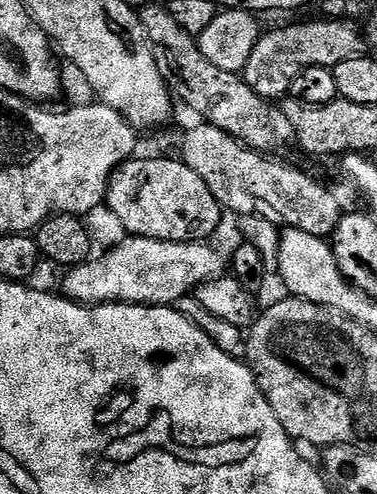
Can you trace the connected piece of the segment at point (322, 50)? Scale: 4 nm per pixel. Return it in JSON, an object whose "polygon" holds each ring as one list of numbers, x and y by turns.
{"polygon":[[318,19,319,21,305,21,301,25,287,25,284,29,275,29,272,33,264,32,259,38,257,47,253,49,253,55,249,55,249,63,245,63,242,71,242,78,249,87,257,91,257,95,268,99,283,99,290,94,294,80,307,68,327,68,334,70,337,63,345,59,356,56,360,52,361,29,351,22,351,19,328,20]]}

